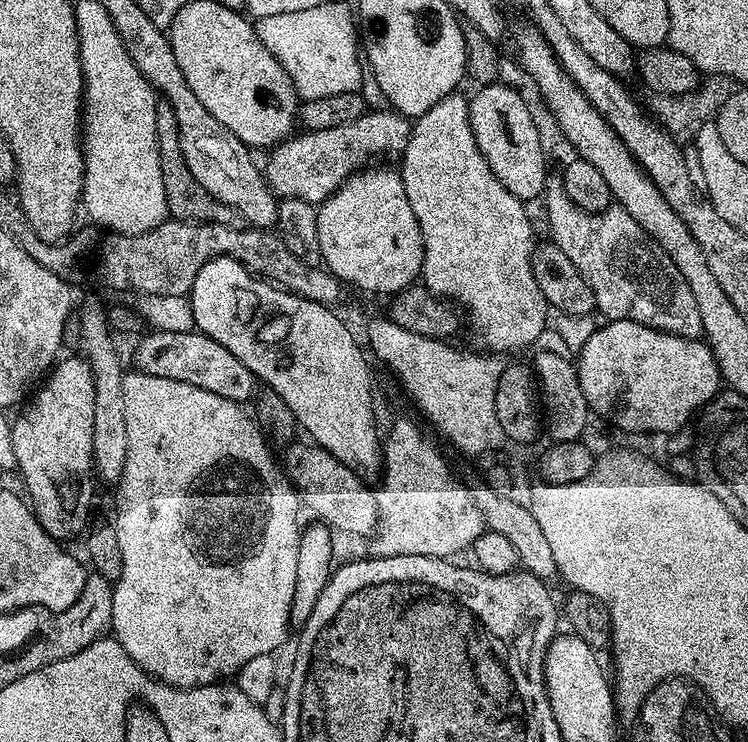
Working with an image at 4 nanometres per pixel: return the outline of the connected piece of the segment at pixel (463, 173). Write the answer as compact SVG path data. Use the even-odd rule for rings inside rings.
M453 94L442 98L442 102L430 106L430 110L426 110L426 114L415 117L412 133L402 153L404 161L398 164L398 171L404 183L406 198L410 202L410 210L414 210L414 218L418 218L420 223L420 233L424 243L424 266L422 269L424 287L430 289L435 296L442 296L446 300L453 301L463 309L466 313L467 323L468 320L472 323L472 336L476 339L477 345L475 344L475 347L477 349L488 354L509 354L508 352L516 352L519 348L530 347L543 334L544 327L547 324L549 327L550 324L550 316L548 320L550 309L542 290L538 290L538 282L534 282L534 270L532 269L534 239L532 240L532 224L528 221L527 210L524 209L527 208L525 201L510 194L510 190L506 190L506 186L502 186L502 182L498 182L498 178L494 178L494 170L490 170L486 158L482 158L482 150L478 150L478 142L474 142L474 134L470 130L469 97L460 95Z

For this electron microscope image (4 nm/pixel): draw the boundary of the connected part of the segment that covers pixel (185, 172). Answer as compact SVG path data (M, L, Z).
M163 98L157 99L156 101L154 130L156 131L156 137L158 138L160 165L162 166L162 190L166 194L168 216L173 220L192 220L195 224L225 224L226 226L234 226L235 228L245 227L246 222L242 218L242 214L238 214L238 210L234 210L230 206L218 202L218 198L214 198L214 194L210 194L206 190L206 186L202 186L202 182L198 182L198 178L194 178L194 174L190 174L190 170L182 158L182 150L180 149L178 118L174 118L174 110L170 106L170 102L166 102Z

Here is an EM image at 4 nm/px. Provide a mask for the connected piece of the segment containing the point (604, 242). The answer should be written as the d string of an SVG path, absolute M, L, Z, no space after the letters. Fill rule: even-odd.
M549 175L548 181L544 184L542 205L544 212L548 215L548 228L552 231L551 243L557 244L578 266L578 274L590 286L590 290L596 299L596 307L599 315L608 320L629 320L644 324L648 328L656 328L659 332L669 332L671 336L686 336L689 338L699 337L702 333L702 314L698 314L698 302L694 302L694 294L690 294L690 286L686 286L686 278L670 262L670 258L659 246L626 214L626 210L619 206L610 206L601 212L587 212L574 202L566 194L559 175Z

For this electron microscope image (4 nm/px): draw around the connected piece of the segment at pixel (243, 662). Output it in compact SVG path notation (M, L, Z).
M138 371L125 375L124 385L122 386L122 402L126 404L126 466L122 470L118 481L118 489L120 493L116 496L116 520L114 519L114 527L116 537L118 538L118 550L122 550L122 574L119 580L115 581L112 589L112 627L111 635L122 646L122 650L126 650L126 654L130 654L130 658L149 677L160 681L161 684L168 684L171 688L195 688L198 689L204 684L215 684L223 681L225 678L232 678L235 672L238 672L236 678L237 687L252 701L259 704L266 704L269 700L274 686L276 684L276 660L267 652L272 652L290 633L290 606L294 598L294 578L298 578L298 542L300 541L300 533L302 531L302 523L300 524L300 512L302 513L302 505L300 497L296 495L295 488L286 479L285 473L281 471L272 461L273 449L270 447L269 441L263 432L260 431L255 419L251 415L248 416L243 412L241 405L234 400L227 400L218 394L210 394L210 390L198 390L191 388L186 382L174 382L170 378L154 378L147 376Z

